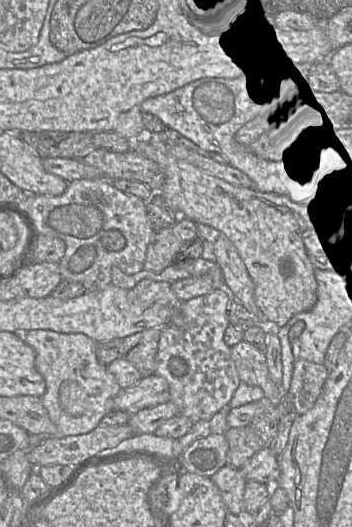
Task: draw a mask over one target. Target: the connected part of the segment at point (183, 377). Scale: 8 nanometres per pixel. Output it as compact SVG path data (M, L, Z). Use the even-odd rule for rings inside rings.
M224 287L216 288L206 295L180 303L172 319L160 330L154 374L167 380L170 388L170 401L178 407L180 415L189 418L194 423L210 419L227 406L241 382L231 358L230 347L224 342L225 331L230 326L228 306L231 301L232 296Z

